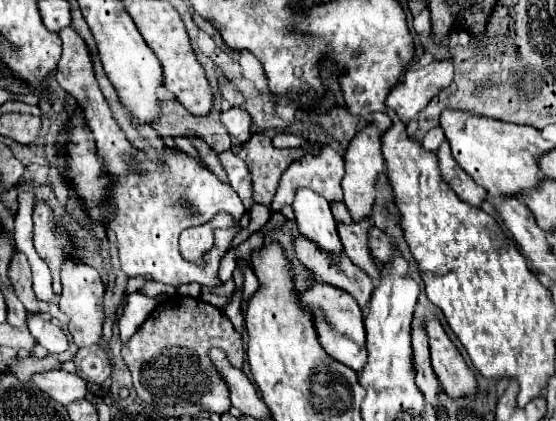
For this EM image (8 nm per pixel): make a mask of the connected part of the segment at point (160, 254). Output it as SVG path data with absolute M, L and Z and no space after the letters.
M66 27L60 31L62 37L62 57L56 69L56 79L60 83L60 87L64 91L68 91L80 105L86 123L90 127L90 131L94 133L96 139L96 153L104 165L104 171L108 175L108 185L106 185L106 207L110 209L108 213L108 229L112 229L118 237L118 251L120 251L120 263L122 263L122 271L128 277L144 277L144 275L152 275L154 281L162 281L162 283L170 283L170 285L182 285L182 283L202 283L208 287L218 285L218 267L220 267L220 259L222 255L228 251L230 241L240 233L240 225L230 227L230 229L218 229L214 233L214 247L204 255L204 265L194 265L190 261L186 261L180 255L178 249L178 237L184 229L188 227L196 227L202 223L208 223L216 213L226 211L234 217L236 223L240 223L240 217L244 215L244 205L240 201L240 197L236 195L236 191L228 185L222 183L214 173L210 173L206 167L202 167L196 159L188 157L184 151L174 151L170 147L166 147L160 153L160 161L156 163L152 159L148 159L148 155L136 147L132 147L132 143L126 139L124 131L118 127L116 119L110 113L110 107L104 99L104 95L98 89L98 83L94 79L94 71L92 71L92 63L90 63L90 55L88 55L88 47L84 43L84 39L72 29Z

